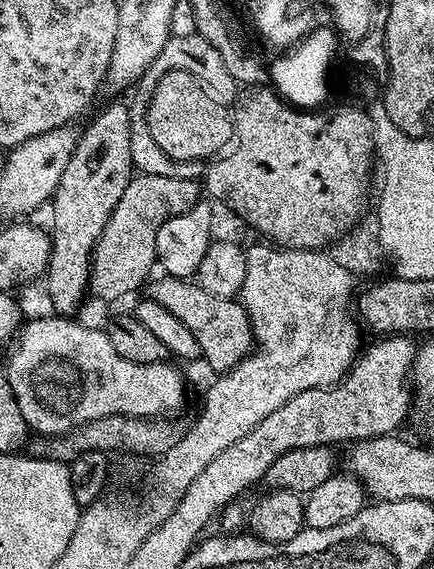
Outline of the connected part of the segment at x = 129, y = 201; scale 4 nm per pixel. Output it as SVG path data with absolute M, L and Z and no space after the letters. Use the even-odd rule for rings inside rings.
M154 171L132 176L129 187L125 187L117 207L113 207L109 215L109 223L105 223L105 231L101 231L101 239L95 244L90 292L103 301L115 301L137 292L143 284L144 288L152 276L151 268L154 270L157 265L155 248L161 223L189 211L199 200L201 185L198 180L169 181L166 177L158 177Z

